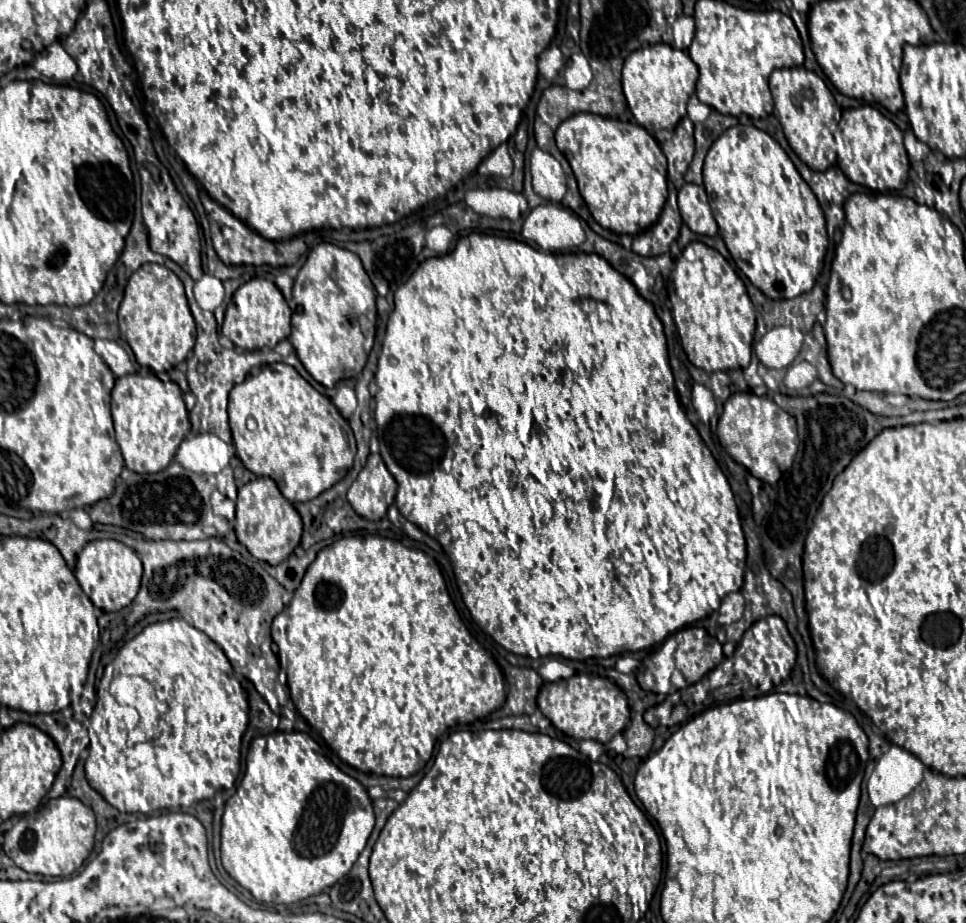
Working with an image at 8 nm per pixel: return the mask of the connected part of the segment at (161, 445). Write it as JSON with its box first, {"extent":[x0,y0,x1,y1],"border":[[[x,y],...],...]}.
{"extent":[112,374,190,474],"border":[[[128,374],[116,380],[112,390],[112,418],[124,464],[138,474],[166,468],[184,436],[190,432],[182,390],[173,381],[162,382],[154,374]]]}

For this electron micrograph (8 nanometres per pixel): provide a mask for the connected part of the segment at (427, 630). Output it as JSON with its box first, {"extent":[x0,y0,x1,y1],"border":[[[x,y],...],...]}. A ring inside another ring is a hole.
{"extent":[271,536,506,778],"border":[[[348,536],[340,538],[334,544],[322,548],[316,560],[308,566],[306,576],[298,590],[294,592],[292,602],[286,606],[271,625],[271,636],[278,647],[280,668],[287,674],[288,690],[298,712],[308,720],[308,724],[326,740],[326,744],[338,754],[338,758],[356,770],[378,774],[378,776],[394,776],[408,778],[416,774],[430,760],[434,752],[436,740],[456,724],[470,724],[478,718],[484,718],[492,710],[504,704],[506,686],[504,676],[492,656],[472,638],[468,628],[462,624],[450,596],[446,590],[446,582],[440,574],[436,560],[422,550],[414,550],[404,546],[398,540],[388,540],[380,536]]]}

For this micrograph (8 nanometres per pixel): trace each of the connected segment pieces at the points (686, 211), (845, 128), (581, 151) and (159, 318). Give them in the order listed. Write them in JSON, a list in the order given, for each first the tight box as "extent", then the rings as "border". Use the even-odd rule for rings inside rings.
[{"extent":[678,184,718,236],"border":[[[684,184],[678,192],[678,208],[682,214],[684,224],[704,236],[714,236],[718,234],[718,224],[712,216],[710,202],[706,196],[706,190],[698,184]]]},{"extent":[818,90,910,192],"border":[[[830,90],[818,94],[818,110],[824,116],[824,124],[828,126],[828,160],[837,166],[852,180],[854,184],[866,186],[874,192],[890,192],[890,190],[904,190],[908,182],[908,170],[910,160],[906,148],[904,148],[904,134],[892,120],[884,118],[876,108],[872,106],[860,106],[844,110],[837,105]],[[832,130],[839,130],[840,137],[834,146]]]},{"extent":[556,112,668,236],"border":[[[580,112],[558,126],[556,146],[570,162],[580,194],[602,228],[634,236],[658,220],[668,196],[666,156],[642,126]]]},{"extent":[118,264,196,374],"border":[[[144,264],[132,274],[118,310],[118,320],[120,332],[136,354],[136,362],[152,368],[156,374],[160,374],[162,368],[170,370],[184,362],[188,352],[194,348],[196,322],[188,308],[184,284],[166,266]]]}]

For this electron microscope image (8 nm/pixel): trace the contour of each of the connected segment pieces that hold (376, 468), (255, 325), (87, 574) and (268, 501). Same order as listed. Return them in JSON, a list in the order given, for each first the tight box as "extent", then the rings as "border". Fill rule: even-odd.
[{"extent":[348,454,396,520],"border":[[[370,454],[366,466],[348,490],[348,502],[366,520],[380,520],[396,496],[396,480],[380,454]]]},{"extent":[222,278,292,350],"border":[[[252,278],[234,292],[232,302],[226,308],[222,334],[242,350],[260,350],[264,346],[274,348],[280,340],[290,336],[290,316],[292,310],[276,284],[264,278]]]},{"extent":[74,540,142,612],"border":[[[92,540],[80,552],[74,576],[94,606],[106,612],[116,612],[136,598],[142,578],[142,562],[132,548],[118,540]]]},{"extent":[234,478,302,566],"border":[[[256,478],[254,482],[248,482],[238,490],[234,530],[238,542],[244,544],[254,558],[276,566],[284,562],[300,544],[302,520],[296,508],[282,496],[272,478]]]}]

